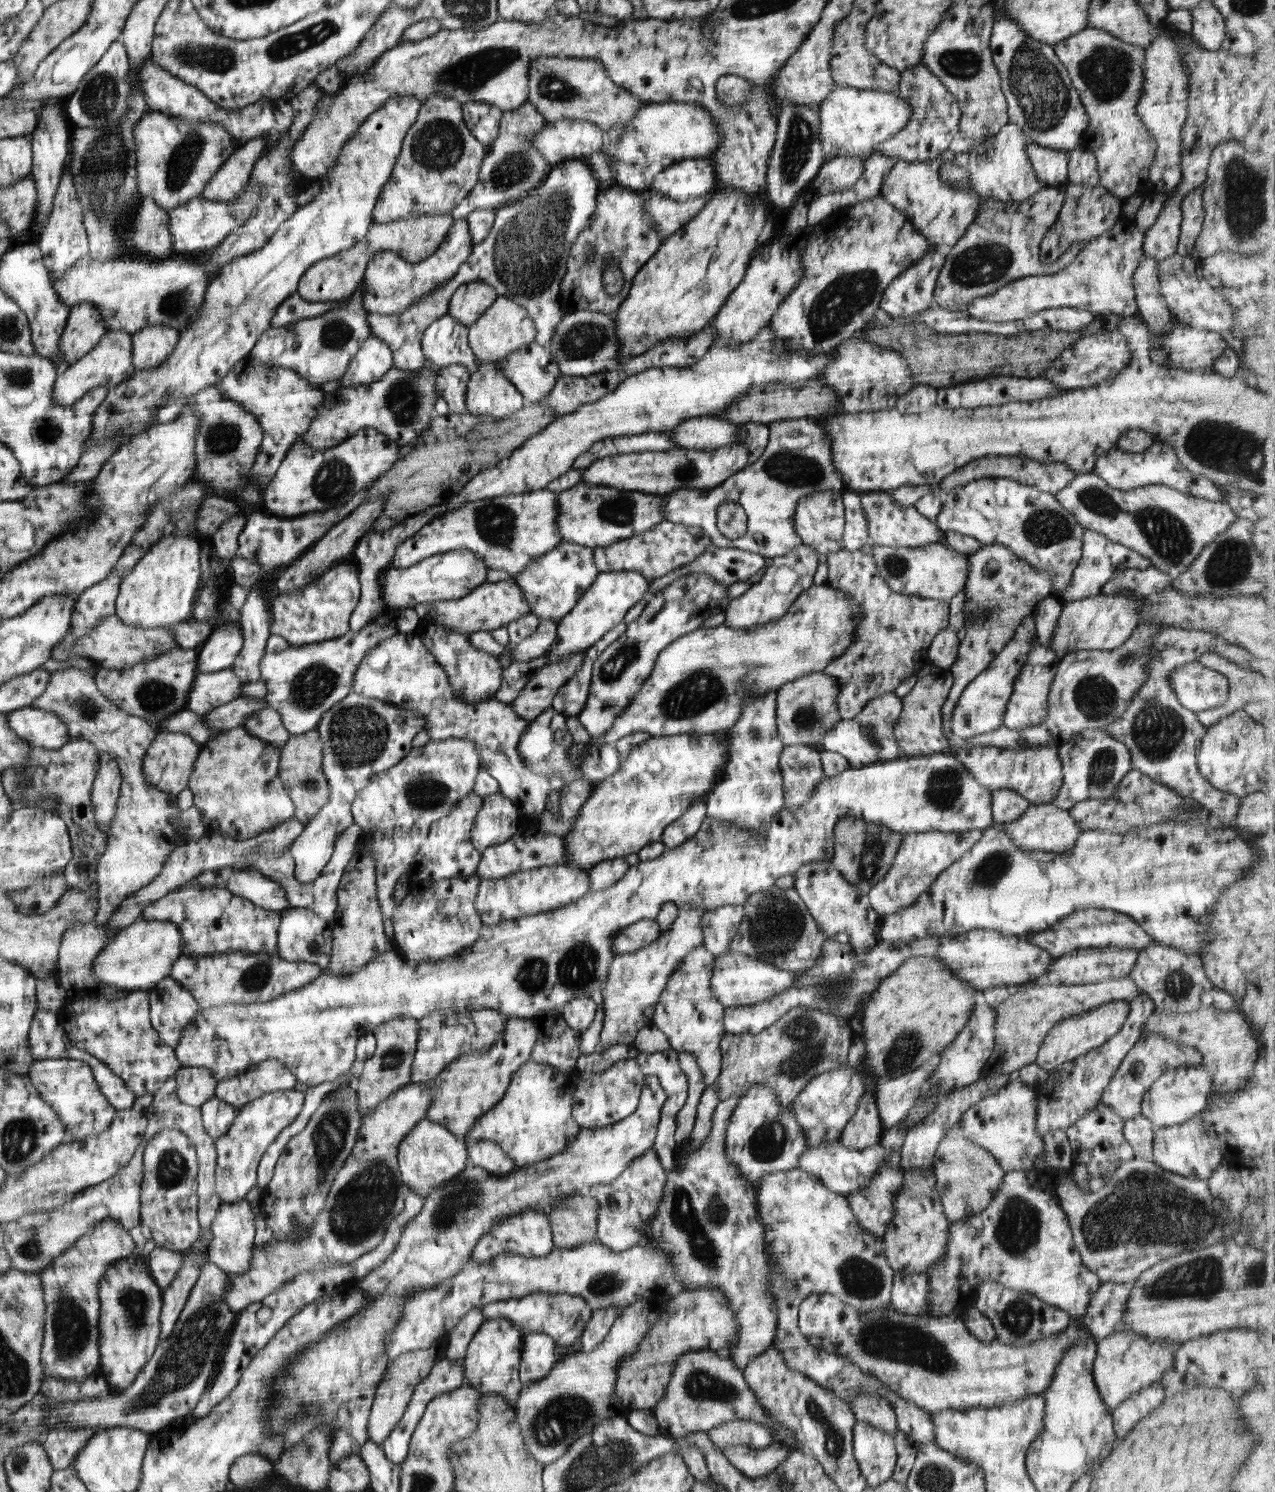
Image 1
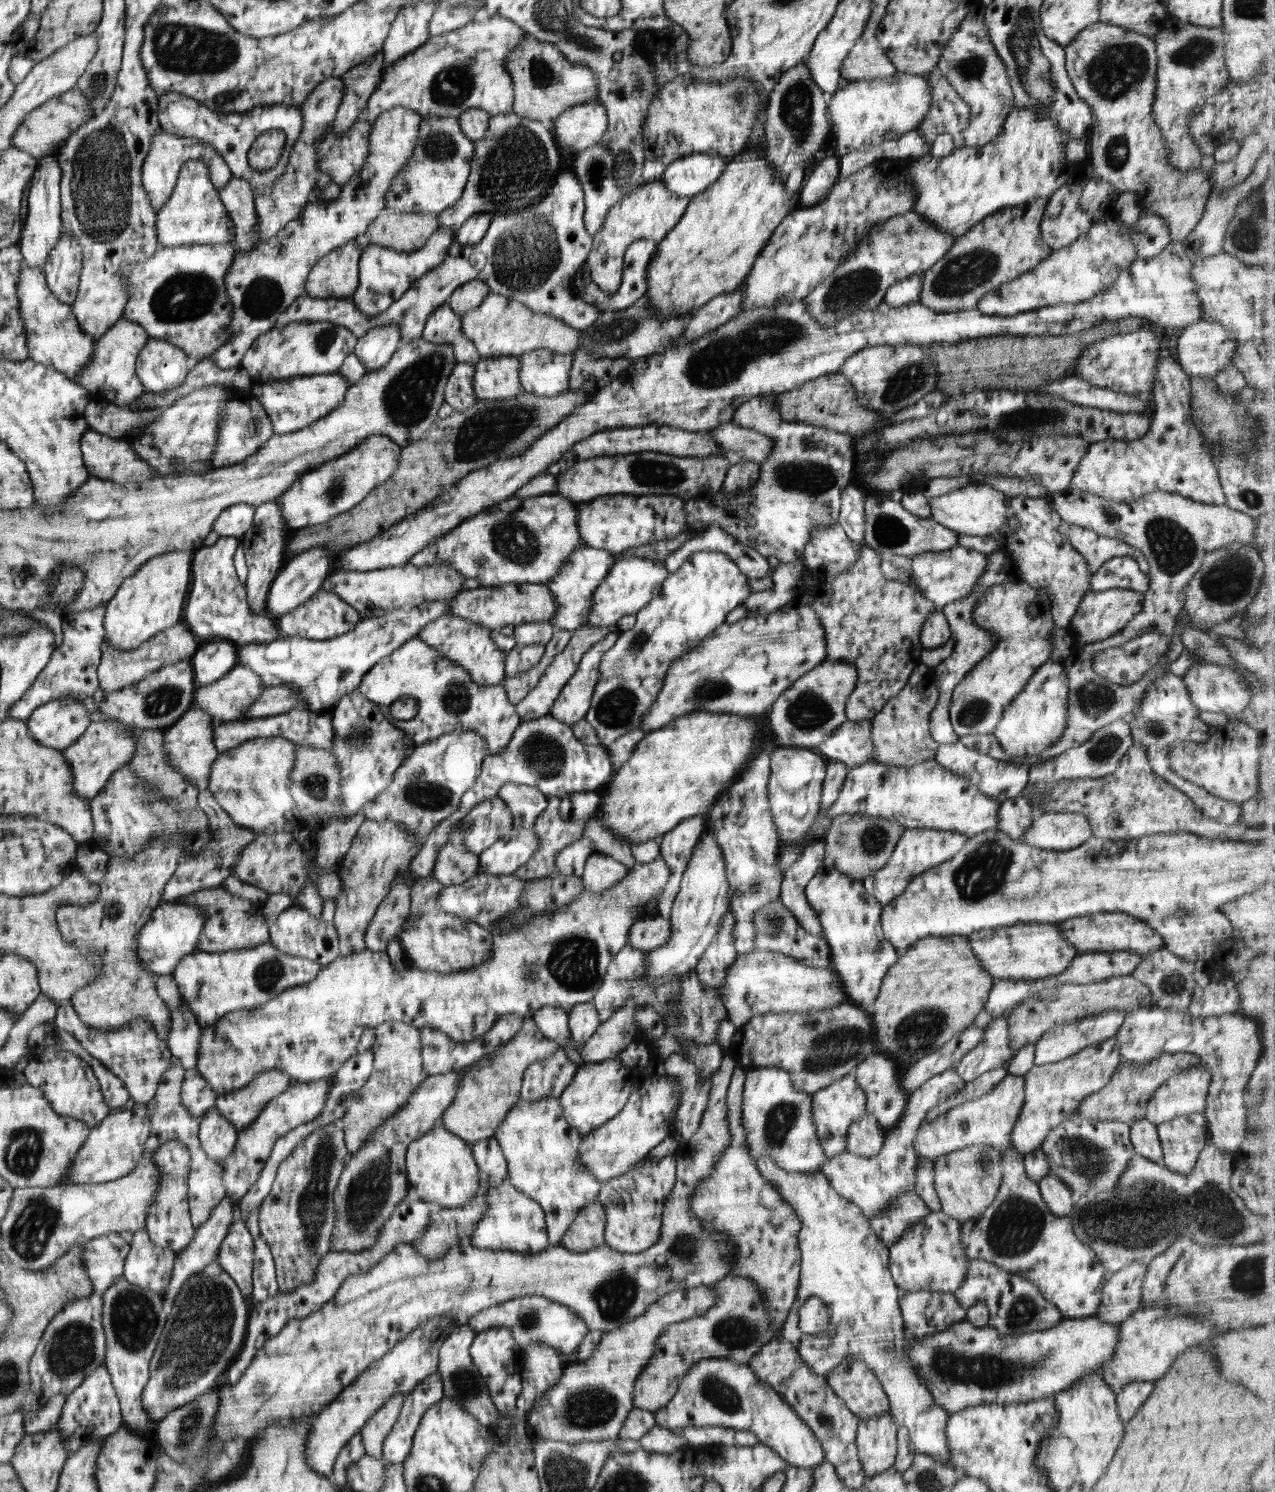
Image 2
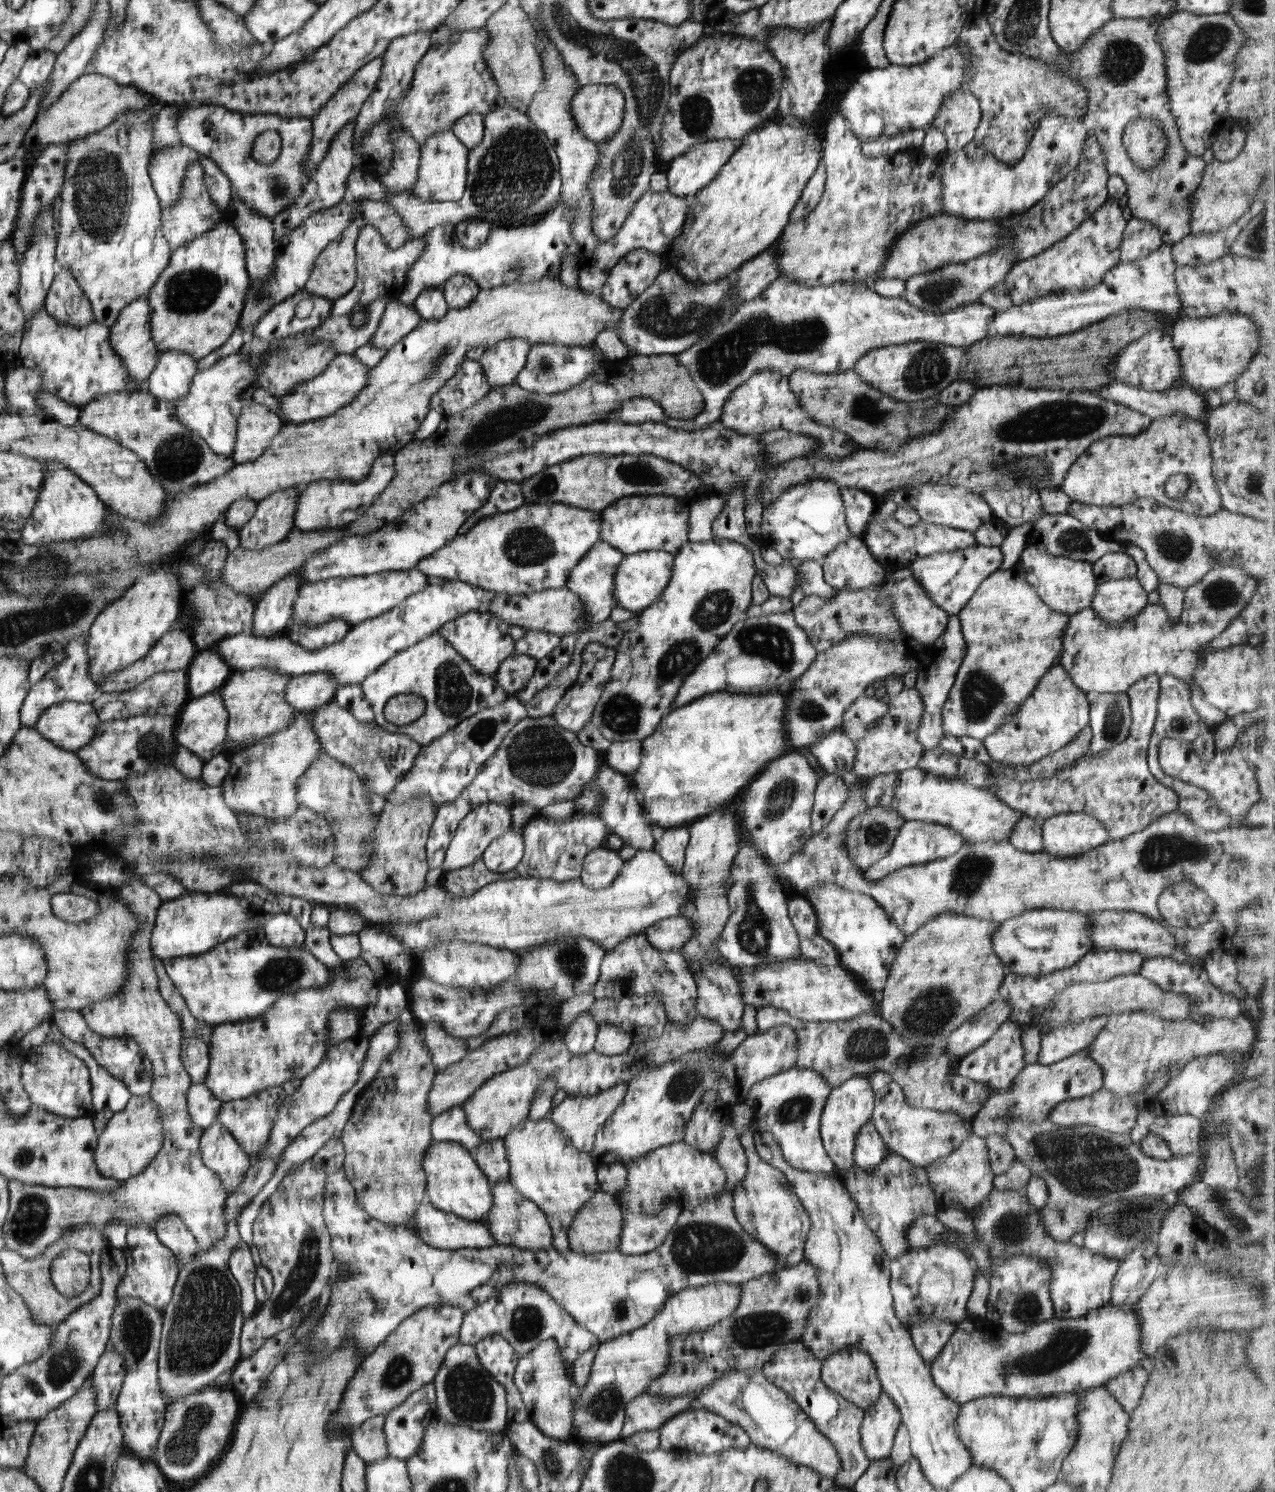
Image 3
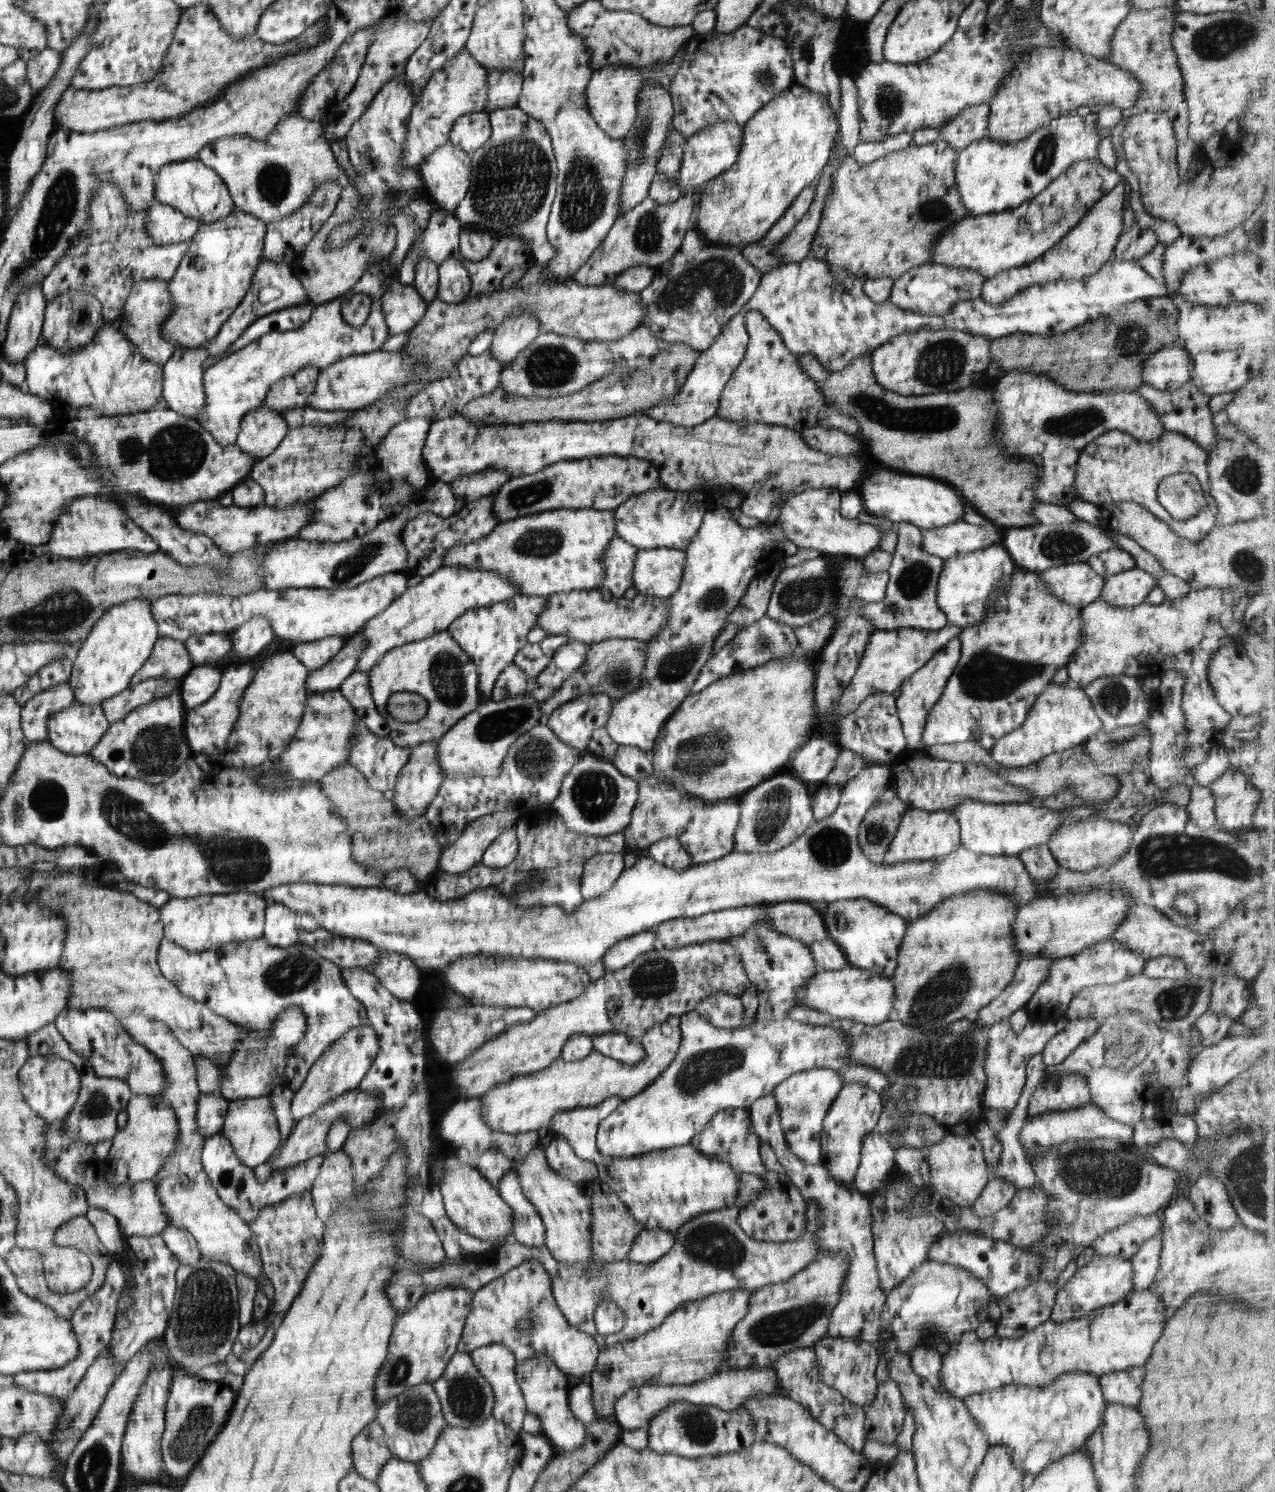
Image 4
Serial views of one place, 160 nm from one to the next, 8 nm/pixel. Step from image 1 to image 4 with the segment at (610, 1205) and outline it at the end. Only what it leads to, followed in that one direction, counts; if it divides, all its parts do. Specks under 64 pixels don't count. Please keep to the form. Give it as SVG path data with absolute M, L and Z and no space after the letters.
M643 1228L634 1238L626 1259L639 1265L651 1265L671 1249L673 1242L674 1236L671 1233Z

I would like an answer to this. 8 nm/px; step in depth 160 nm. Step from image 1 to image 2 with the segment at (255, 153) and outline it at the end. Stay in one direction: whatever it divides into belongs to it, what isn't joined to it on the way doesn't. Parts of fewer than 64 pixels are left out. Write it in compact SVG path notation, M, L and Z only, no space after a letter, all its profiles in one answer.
M231 174L230 182L217 192L222 205L234 224L232 244L243 254L255 247L255 220L253 190L250 183Z

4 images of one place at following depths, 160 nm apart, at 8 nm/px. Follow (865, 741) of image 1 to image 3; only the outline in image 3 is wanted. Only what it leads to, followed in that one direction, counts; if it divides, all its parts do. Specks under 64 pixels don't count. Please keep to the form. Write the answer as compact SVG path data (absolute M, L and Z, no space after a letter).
M837 728L824 735L820 741L808 746L817 761L817 766L826 775L843 775L851 770L855 752L856 742L847 739L843 730Z

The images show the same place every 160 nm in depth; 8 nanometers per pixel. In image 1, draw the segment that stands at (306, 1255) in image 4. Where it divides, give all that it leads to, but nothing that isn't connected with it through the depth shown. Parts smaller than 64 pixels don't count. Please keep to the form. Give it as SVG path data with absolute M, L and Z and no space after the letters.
M355 1083L350 1088L347 1086L349 1084L330 1092L320 1102L305 1128L289 1139L275 1163L271 1181L261 1196L260 1214L276 1240L297 1235L299 1228L295 1227L307 1229L315 1221L323 1210L336 1174L352 1152L361 1116L358 1115Z

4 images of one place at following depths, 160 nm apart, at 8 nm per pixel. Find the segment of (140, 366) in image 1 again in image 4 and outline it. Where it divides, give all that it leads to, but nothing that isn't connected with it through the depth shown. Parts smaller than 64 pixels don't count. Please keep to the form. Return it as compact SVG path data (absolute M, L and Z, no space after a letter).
M179 348L171 355L170 361L161 365L163 375L162 398L169 410L194 420L196 414L200 414L204 409L204 387L203 386L203 363L207 360L206 350L181 349Z

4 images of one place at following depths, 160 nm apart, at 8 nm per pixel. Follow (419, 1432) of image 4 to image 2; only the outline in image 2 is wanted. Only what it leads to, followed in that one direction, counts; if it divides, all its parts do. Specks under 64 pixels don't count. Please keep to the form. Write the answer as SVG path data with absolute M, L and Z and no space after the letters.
M438 1371L431 1373L404 1395L398 1420L382 1442L382 1459L385 1462L401 1464L406 1460L423 1413L442 1397L442 1382Z

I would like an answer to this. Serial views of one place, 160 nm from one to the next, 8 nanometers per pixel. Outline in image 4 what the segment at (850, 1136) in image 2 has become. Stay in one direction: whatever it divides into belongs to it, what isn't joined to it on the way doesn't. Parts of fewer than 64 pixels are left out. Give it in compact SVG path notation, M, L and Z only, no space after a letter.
M877 1133L863 1137L860 1159L854 1174L853 1189L868 1197L883 1187L894 1170L894 1148Z

